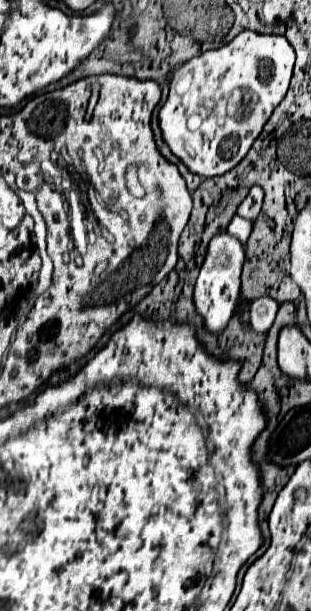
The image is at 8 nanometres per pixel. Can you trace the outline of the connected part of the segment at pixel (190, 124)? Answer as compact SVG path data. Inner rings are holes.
M252 30L240 32L230 44L222 48L208 50L184 62L180 68L172 72L168 98L158 112L158 126L170 152L180 162L184 162L192 174L204 180L222 176L228 170L232 170L248 154L254 140L260 136L264 124L268 122L270 114L286 96L292 78L292 68L294 68L294 48L284 36L258 34Z

